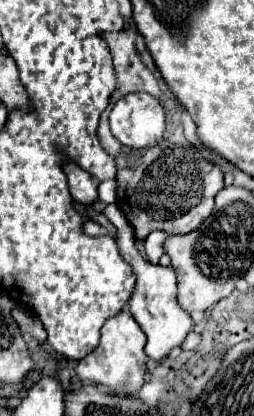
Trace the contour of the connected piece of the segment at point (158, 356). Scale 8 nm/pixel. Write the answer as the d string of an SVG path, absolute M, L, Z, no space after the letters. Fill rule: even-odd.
M108 204L102 212L116 228L116 244L118 244L118 250L122 254L122 258L132 266L134 274L136 274L136 288L134 288L134 294L128 302L128 308L130 308L130 314L134 316L134 320L140 324L140 328L144 330L146 334L146 346L144 346L144 352L150 360L164 360L172 348L178 348L184 338L188 336L188 332L192 330L194 326L194 320L192 316L182 310L182 306L178 306L178 288L176 288L176 274L174 274L174 268L162 268L158 264L150 264L148 260L144 260L140 256L140 252L132 246L134 244L134 232L132 232L132 226L126 222L126 216L118 210L116 204Z

